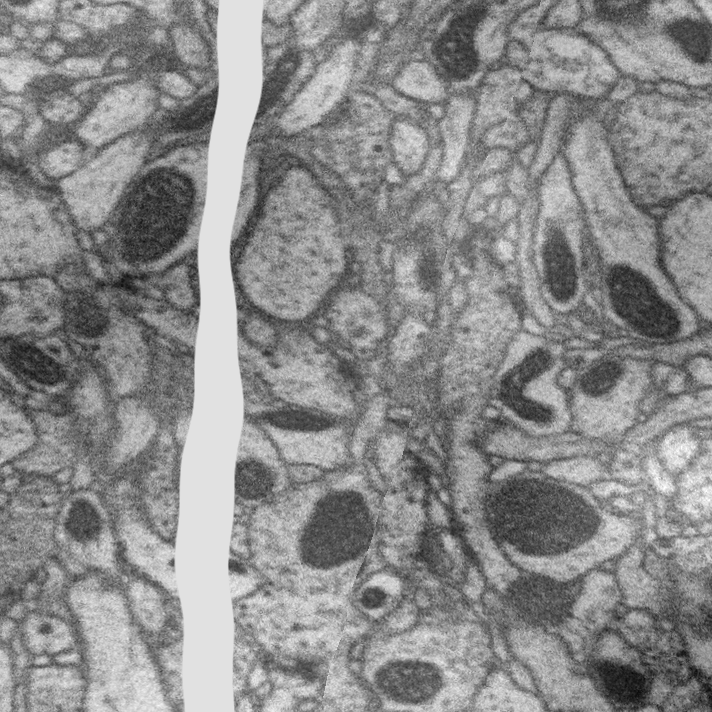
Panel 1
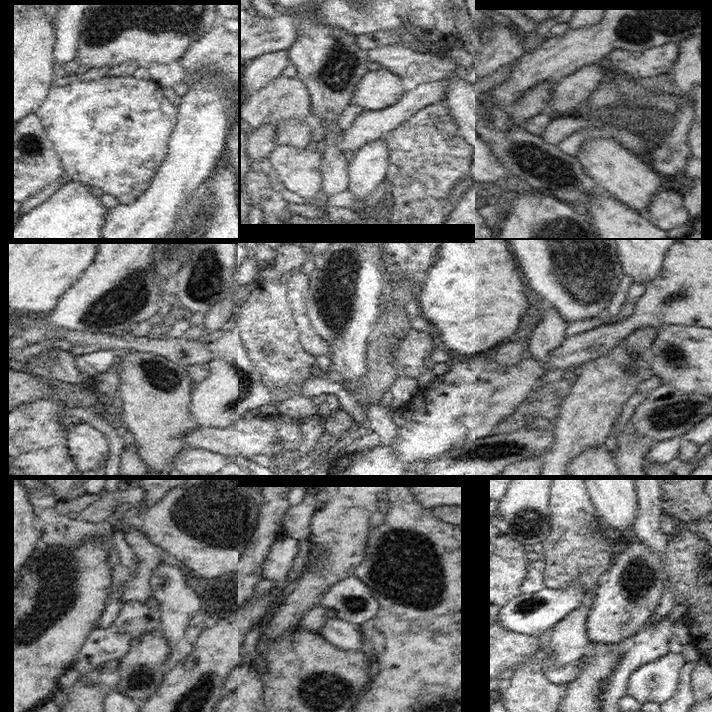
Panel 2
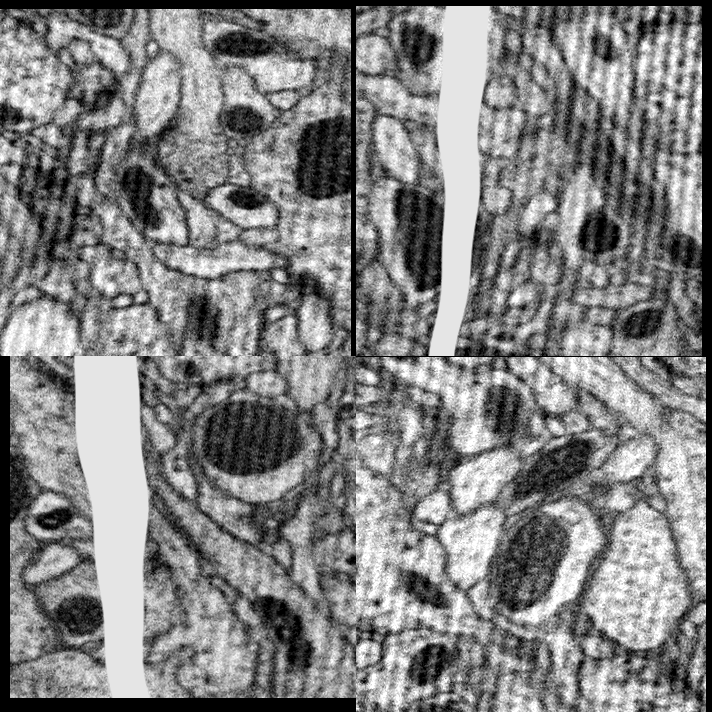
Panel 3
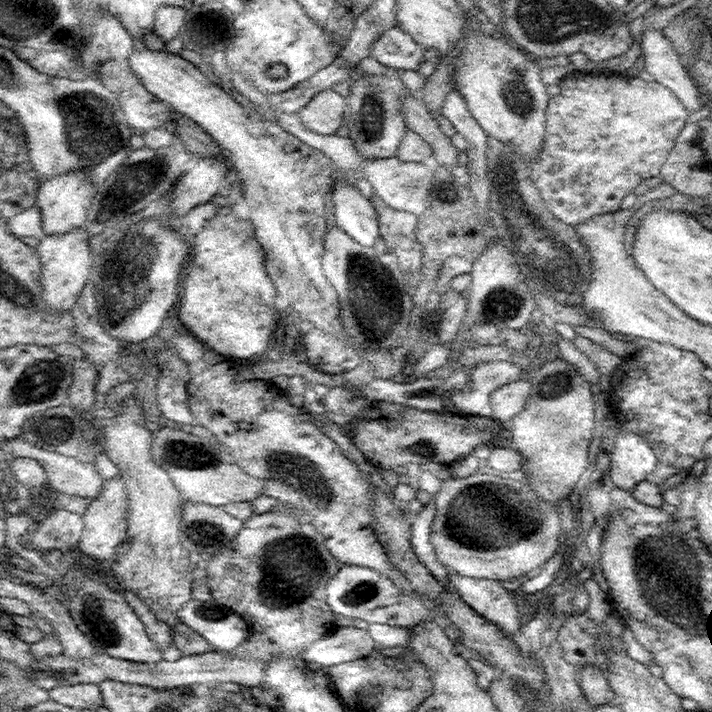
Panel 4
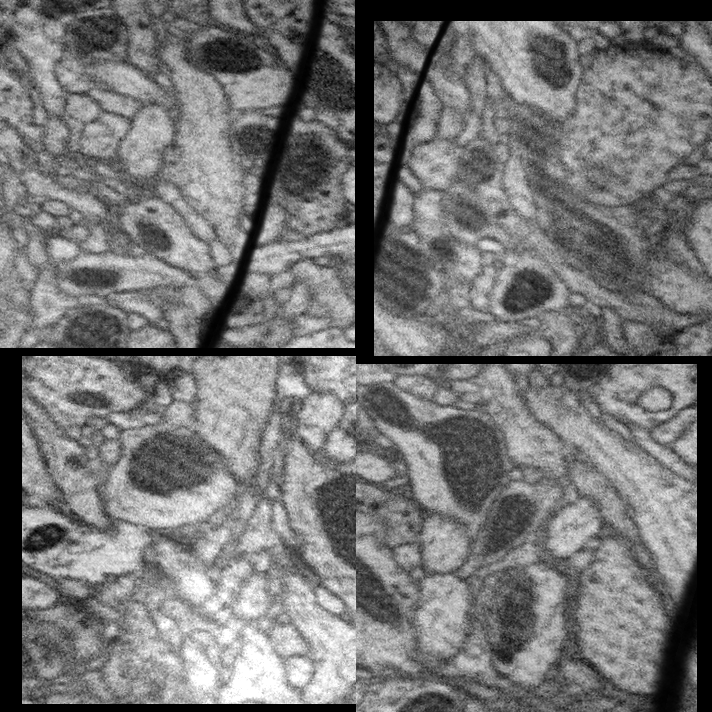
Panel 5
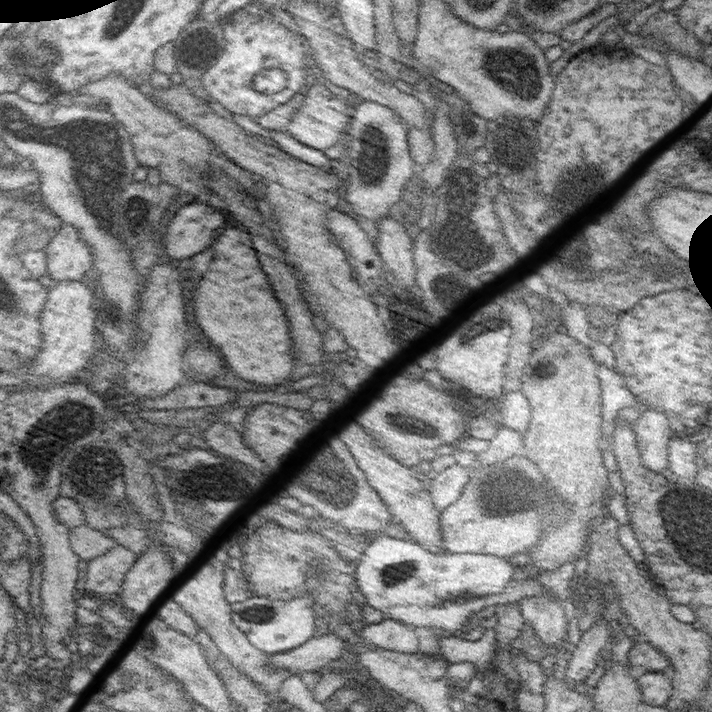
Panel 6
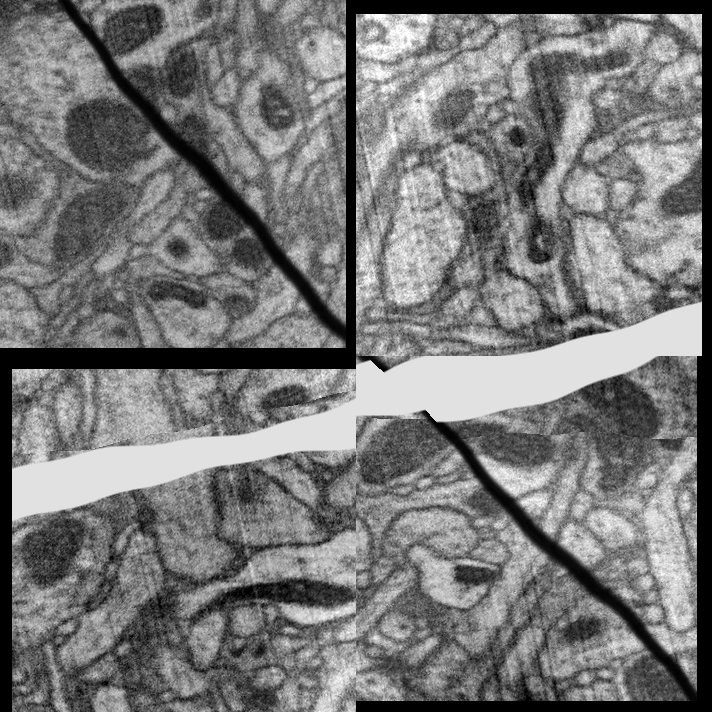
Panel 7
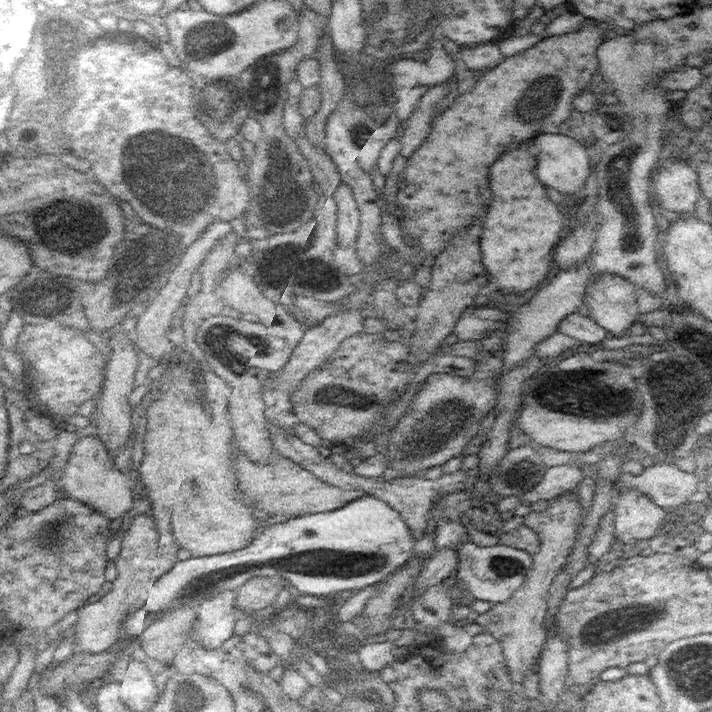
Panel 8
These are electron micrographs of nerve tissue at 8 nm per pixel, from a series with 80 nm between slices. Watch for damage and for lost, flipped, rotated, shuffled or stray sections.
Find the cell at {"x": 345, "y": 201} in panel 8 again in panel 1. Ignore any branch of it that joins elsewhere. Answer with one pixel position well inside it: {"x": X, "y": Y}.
{"x": 409, "y": 143}

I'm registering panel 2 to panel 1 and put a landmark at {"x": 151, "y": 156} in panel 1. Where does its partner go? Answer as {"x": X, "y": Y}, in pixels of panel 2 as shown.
{"x": 575, "y": 203}

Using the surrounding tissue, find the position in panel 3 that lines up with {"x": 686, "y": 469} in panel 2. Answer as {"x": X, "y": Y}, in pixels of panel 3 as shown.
{"x": 80, "y": 66}

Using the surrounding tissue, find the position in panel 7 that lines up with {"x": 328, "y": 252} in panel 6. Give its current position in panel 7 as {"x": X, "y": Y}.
{"x": 329, "y": 177}

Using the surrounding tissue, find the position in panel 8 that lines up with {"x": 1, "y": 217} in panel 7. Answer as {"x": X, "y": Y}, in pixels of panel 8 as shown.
{"x": 61, "y": 255}

